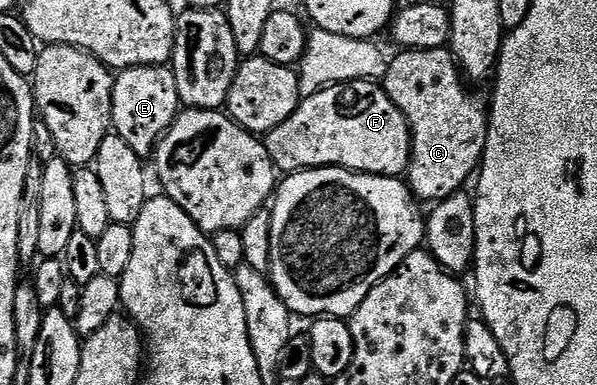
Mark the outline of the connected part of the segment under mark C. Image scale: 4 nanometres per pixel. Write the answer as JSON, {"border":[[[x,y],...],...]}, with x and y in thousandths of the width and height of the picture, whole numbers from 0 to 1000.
{"border":[[[685,125],[663,138],[653,148],[638,216],[688,330],[688,426],[678,468],[704,522],[734,525],[760,499],[777,496],[784,486],[782,465],[801,449],[812,400],[819,281],[776,221],[779,200],[749,125]]]}

